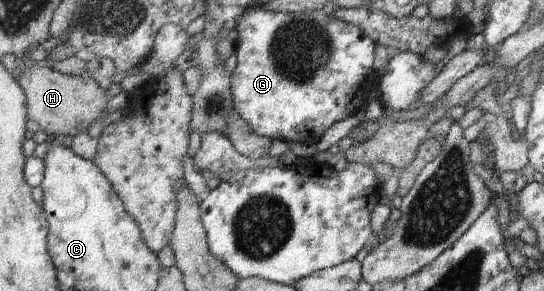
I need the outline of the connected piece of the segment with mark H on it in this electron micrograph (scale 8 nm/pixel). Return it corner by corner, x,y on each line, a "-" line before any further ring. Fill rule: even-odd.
30,62
17,79
24,90
27,105
27,119
38,123
40,130
45,131
54,139
66,135
75,138
81,133
87,133
94,119
102,117
106,111
106,90
90,76
69,76
60,73
52,65
38,65

